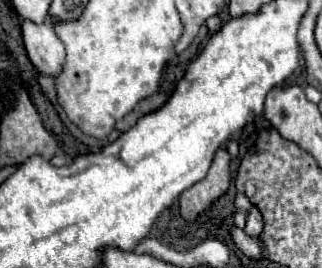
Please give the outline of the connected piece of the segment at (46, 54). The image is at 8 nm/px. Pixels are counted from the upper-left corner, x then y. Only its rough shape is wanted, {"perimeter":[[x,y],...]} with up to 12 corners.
{"perimeter":[[22,23],[24,45],[38,73],[56,79],[64,43],[50,23]]}

